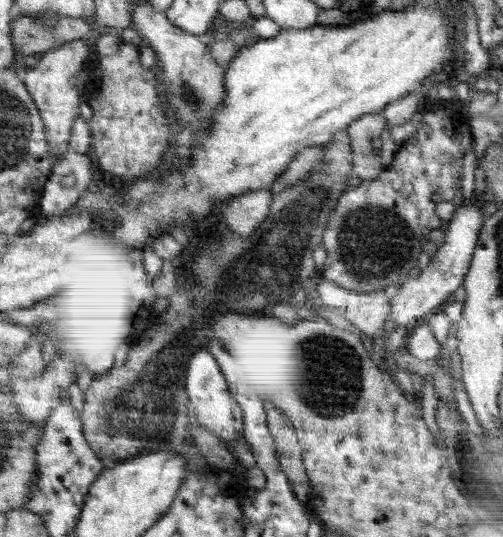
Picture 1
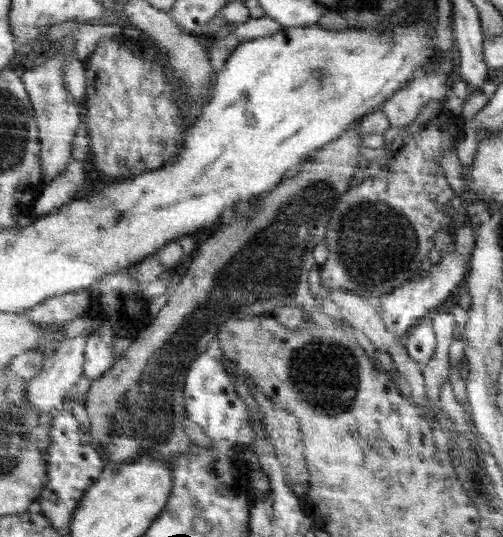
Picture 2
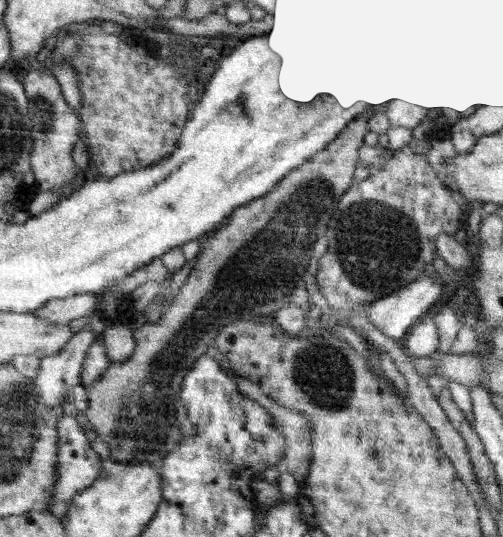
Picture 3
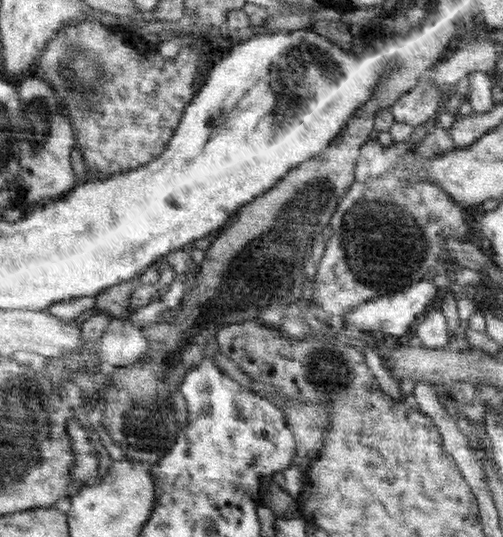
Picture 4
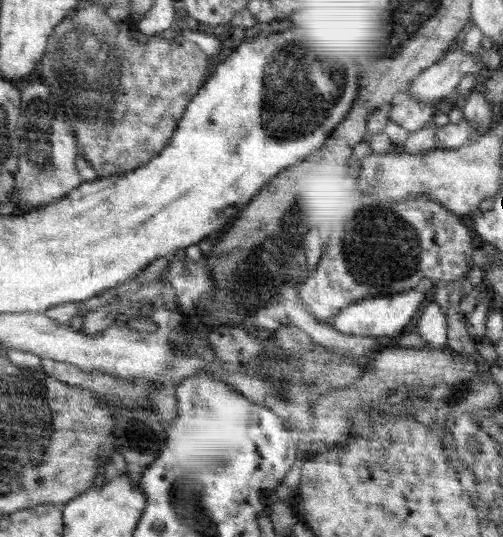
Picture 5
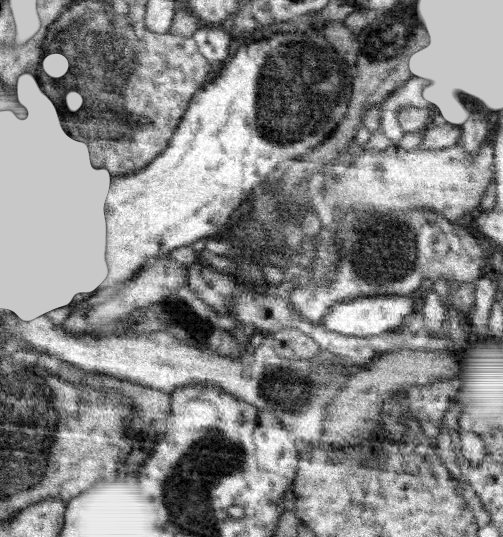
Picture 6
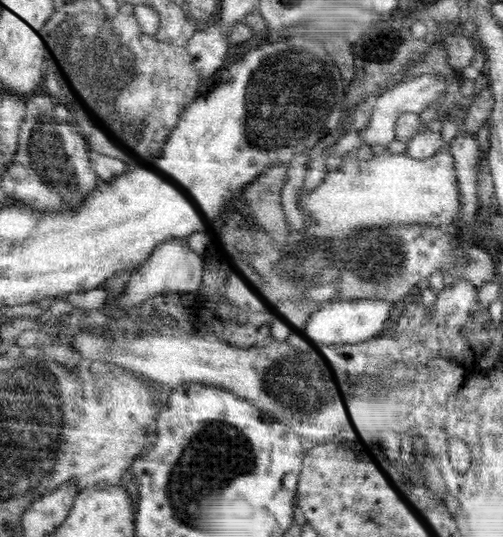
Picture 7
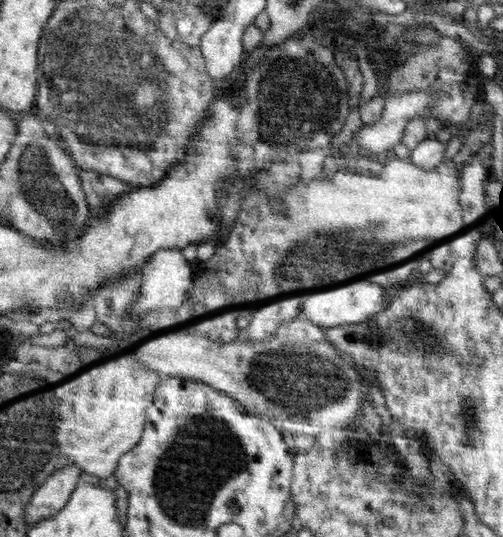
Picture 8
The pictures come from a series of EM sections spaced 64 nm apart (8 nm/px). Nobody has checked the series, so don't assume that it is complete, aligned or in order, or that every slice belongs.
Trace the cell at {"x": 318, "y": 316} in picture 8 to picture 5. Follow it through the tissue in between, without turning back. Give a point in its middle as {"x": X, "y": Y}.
{"x": 385, "y": 317}

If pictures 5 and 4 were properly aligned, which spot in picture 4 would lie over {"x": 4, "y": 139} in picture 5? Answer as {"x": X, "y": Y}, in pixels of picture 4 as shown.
{"x": 0, "y": 141}

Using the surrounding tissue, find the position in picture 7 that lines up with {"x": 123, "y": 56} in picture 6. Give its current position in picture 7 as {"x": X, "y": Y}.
{"x": 114, "y": 63}

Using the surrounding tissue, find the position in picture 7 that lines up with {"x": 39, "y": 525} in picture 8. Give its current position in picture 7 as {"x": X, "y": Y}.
{"x": 45, "y": 531}

